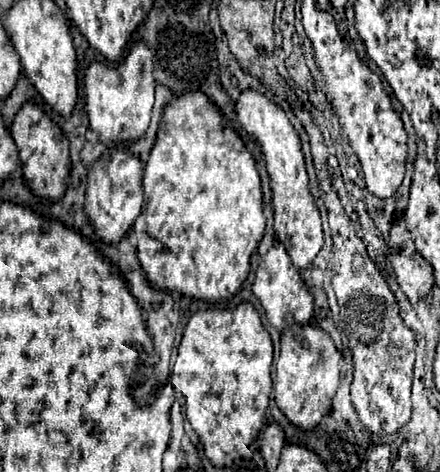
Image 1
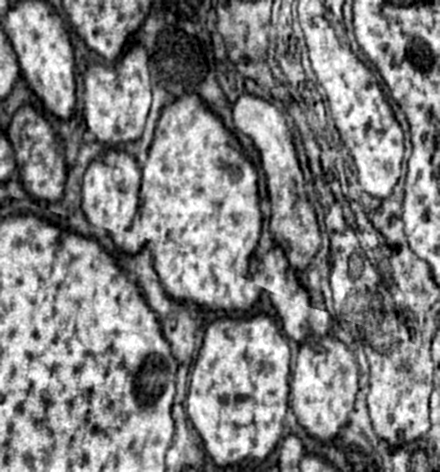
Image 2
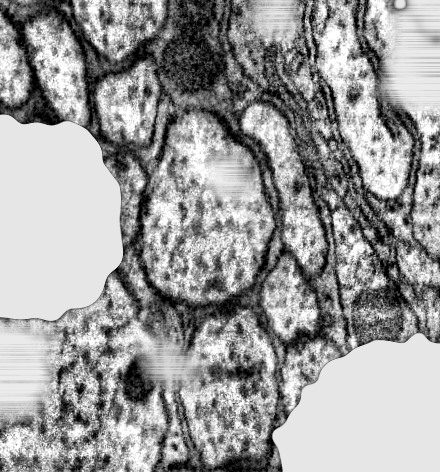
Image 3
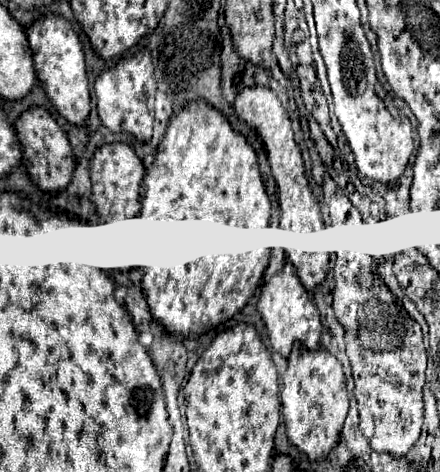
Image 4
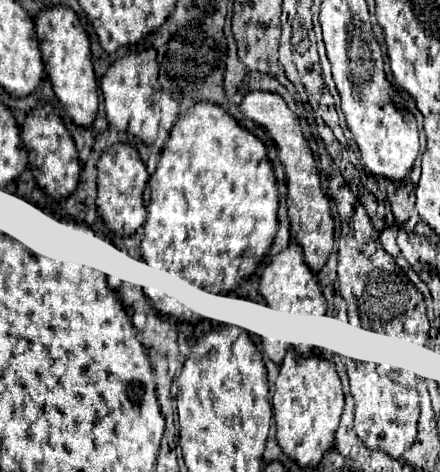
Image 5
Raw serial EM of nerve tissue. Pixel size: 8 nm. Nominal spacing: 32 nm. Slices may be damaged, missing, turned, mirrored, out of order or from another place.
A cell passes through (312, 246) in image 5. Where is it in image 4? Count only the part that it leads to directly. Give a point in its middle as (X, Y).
(300, 218)

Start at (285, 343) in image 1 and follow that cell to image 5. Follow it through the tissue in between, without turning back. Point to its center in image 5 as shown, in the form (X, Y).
(308, 400)

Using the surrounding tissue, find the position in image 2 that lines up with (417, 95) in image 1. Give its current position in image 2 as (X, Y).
(415, 96)

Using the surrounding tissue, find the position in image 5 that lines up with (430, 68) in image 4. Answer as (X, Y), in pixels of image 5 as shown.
(436, 62)

